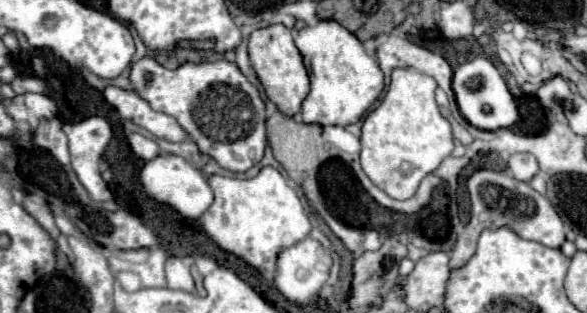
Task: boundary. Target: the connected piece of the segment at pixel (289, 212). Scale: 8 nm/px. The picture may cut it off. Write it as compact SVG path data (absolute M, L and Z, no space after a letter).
M263 167L253 179L211 177L209 185L215 201L209 211L201 215L201 227L221 249L239 255L259 271L275 271L277 255L285 247L309 237L313 229L299 193L273 167Z

